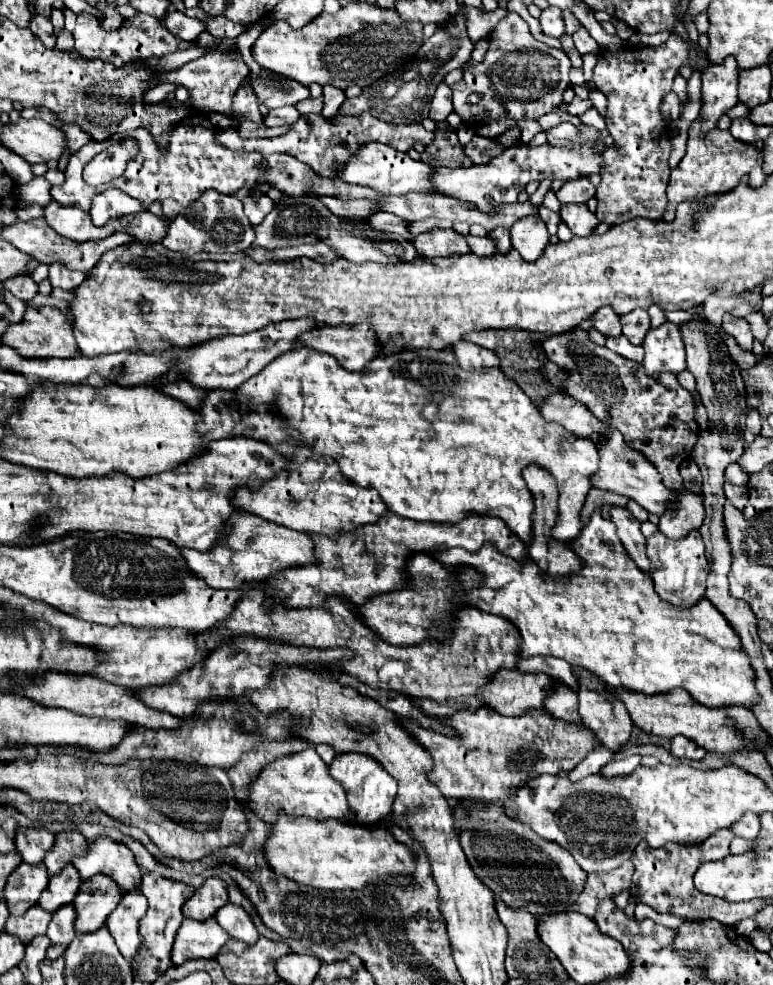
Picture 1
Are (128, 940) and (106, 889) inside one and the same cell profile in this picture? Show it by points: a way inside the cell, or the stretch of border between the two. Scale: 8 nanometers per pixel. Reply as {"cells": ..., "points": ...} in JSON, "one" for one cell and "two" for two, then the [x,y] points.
{"cells":"two","points":[[105,926],[110,913],[116,909],[127,892]]}

